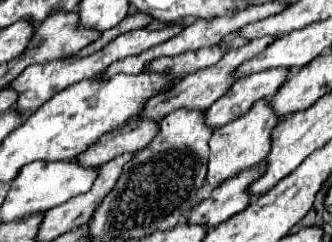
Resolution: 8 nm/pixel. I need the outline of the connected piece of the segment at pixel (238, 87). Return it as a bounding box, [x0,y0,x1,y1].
[206,68,290,128]

